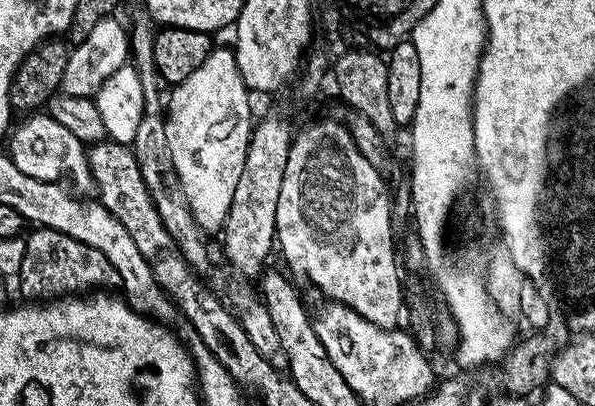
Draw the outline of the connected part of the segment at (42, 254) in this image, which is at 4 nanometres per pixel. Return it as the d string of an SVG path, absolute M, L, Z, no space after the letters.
M35 226L33 230L31 235L25 236L24 261L16 277L16 283L26 298L23 300L53 301L95 289L114 289L121 284L120 273L116 273L112 261L108 261L100 249L92 249L92 245L84 245L84 241L76 241L76 237L68 237L68 233L60 233L51 227Z

